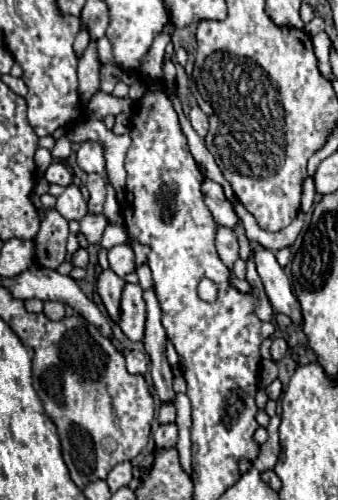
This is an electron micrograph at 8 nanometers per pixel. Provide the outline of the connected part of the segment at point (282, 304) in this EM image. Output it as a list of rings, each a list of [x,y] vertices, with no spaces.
[[[253,243],[253,253],[255,253],[255,263],[257,263],[257,273],[265,285],[265,293],[273,305],[273,311],[291,317],[293,325],[299,327],[303,321],[301,307],[299,307],[299,303],[291,291],[291,283],[289,283],[287,275],[283,273],[281,265],[277,263],[275,255],[257,243]]]

